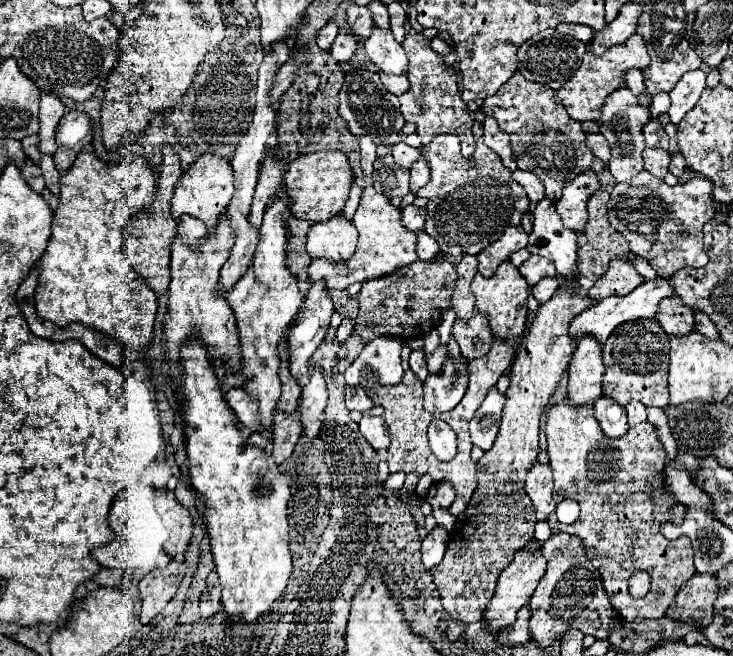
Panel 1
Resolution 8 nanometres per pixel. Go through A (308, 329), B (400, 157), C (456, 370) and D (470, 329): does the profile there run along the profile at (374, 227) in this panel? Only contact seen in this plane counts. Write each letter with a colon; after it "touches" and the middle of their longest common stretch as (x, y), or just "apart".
A: touches (324, 283)
B: apart
C: apart
D: apart

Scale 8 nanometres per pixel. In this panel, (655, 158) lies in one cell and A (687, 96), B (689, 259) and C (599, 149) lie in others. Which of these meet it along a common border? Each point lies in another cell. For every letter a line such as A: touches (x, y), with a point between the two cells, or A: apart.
A: apart
B: touches (652, 174)
C: apart

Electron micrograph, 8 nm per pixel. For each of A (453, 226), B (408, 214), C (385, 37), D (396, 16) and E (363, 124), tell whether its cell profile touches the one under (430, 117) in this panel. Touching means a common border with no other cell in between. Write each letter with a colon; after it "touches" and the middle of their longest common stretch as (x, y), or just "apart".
A: touches (459, 143)
B: apart
C: touches (406, 56)
D: touches (404, 33)
E: touches (400, 111)

